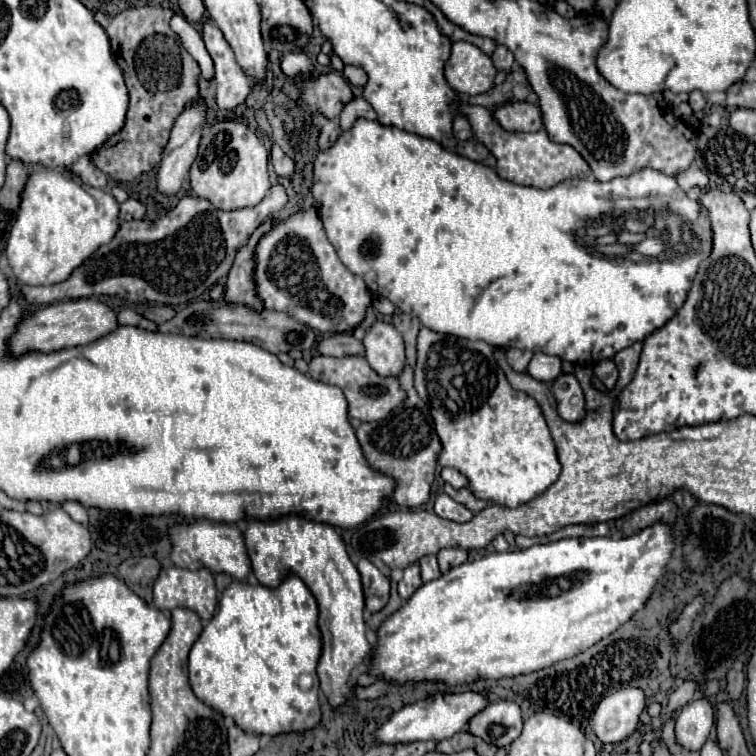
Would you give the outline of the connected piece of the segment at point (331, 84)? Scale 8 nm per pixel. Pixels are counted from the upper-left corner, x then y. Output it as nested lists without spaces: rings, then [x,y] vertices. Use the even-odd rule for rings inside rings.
[[[322,73],[298,85],[302,91],[300,103],[304,107],[318,107],[328,119],[336,119],[342,107],[354,99],[350,83],[342,73]]]

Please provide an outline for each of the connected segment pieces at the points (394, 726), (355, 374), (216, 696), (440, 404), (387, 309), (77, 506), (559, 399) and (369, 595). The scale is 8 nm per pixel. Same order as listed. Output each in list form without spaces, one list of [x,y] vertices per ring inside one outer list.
[[[436,693],[424,701],[412,703],[396,711],[384,725],[380,725],[374,733],[376,743],[386,743],[386,745],[398,745],[398,743],[414,743],[414,741],[442,741],[452,737],[454,733],[462,731],[466,723],[482,709],[486,707],[486,699],[480,693],[458,693],[458,695],[442,695]]]
[[[316,355],[310,361],[310,377],[340,387],[348,399],[350,417],[356,417],[360,421],[380,421],[406,399],[406,391],[400,387],[398,377],[380,377],[374,369],[370,373],[370,365],[362,355],[348,355],[342,359]]]
[[[288,573],[278,587],[232,581],[222,591],[216,615],[208,621],[190,649],[190,687],[200,701],[222,715],[232,717],[244,731],[254,731],[256,735],[304,731],[314,727],[320,719],[316,673],[320,653],[322,639],[318,635],[318,605],[300,577]]]
[[[422,327],[418,335],[414,389],[422,401],[428,401],[436,433],[442,441],[438,463],[442,467],[454,467],[468,477],[468,489],[478,499],[486,499],[502,507],[518,507],[542,495],[558,479],[562,465],[556,461],[556,447],[540,405],[524,391],[512,389],[504,371],[496,365],[492,347],[488,343],[440,335],[428,327]]]
[[[376,297],[373,299],[372,305],[383,316],[392,316],[395,311],[395,306],[386,298]]]
[[[64,501],[64,503],[62,503],[62,509],[64,509],[74,521],[78,521],[78,523],[82,523],[82,525],[88,523],[88,515],[86,515],[86,509],[84,509],[82,503],[78,503],[78,501]]]
[[[560,375],[552,385],[552,393],[564,421],[580,423],[584,419],[584,393],[574,375]]]
[[[360,559],[356,567],[358,567],[360,575],[362,575],[366,609],[368,611],[380,611],[388,603],[388,597],[390,597],[390,581],[368,559]]]

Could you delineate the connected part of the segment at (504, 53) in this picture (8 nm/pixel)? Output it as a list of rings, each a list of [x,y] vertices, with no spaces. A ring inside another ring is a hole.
[[[498,45],[496,51],[494,51],[494,55],[492,55],[492,61],[494,61],[494,67],[496,67],[496,69],[510,73],[510,69],[512,69],[510,63],[514,63],[514,57],[512,57],[512,53],[510,53],[506,47]]]

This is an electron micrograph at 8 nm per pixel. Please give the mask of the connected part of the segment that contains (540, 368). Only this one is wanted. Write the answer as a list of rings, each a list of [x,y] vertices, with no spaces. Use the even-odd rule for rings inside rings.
[[[534,353],[528,373],[538,381],[554,381],[562,373],[562,361],[560,357],[552,357],[546,353]]]

